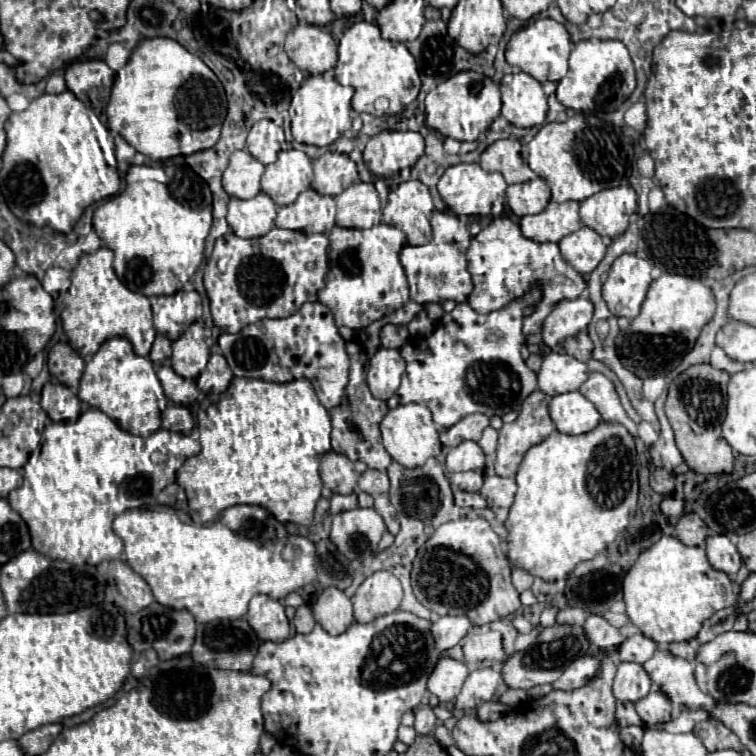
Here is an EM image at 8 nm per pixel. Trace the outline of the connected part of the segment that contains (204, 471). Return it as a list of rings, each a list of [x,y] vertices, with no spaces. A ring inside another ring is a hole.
[[[234,378],[228,386],[226,392],[218,394],[218,396],[206,396],[204,402],[200,404],[200,410],[198,410],[198,432],[200,432],[200,444],[202,444],[202,450],[200,454],[196,456],[190,456],[184,466],[176,472],[176,482],[182,487],[188,500],[188,516],[194,518],[194,522],[210,522],[210,520],[216,520],[216,516],[230,508],[230,506],[236,506],[236,504],[258,504],[262,508],[266,508],[268,512],[274,514],[276,520],[280,522],[294,522],[294,524],[310,524],[312,518],[314,518],[314,508],[316,508],[316,502],[320,498],[320,490],[322,490],[322,480],[320,480],[320,472],[318,472],[318,466],[320,466],[320,458],[330,452],[330,430],[332,430],[332,424],[330,424],[330,416],[326,412],[326,408],[318,402],[316,394],[314,394],[314,388],[312,384],[306,380],[306,378],[300,378],[300,380],[292,380],[292,382],[286,382],[286,384],[276,384],[276,382],[266,382],[266,380],[258,380],[258,378]]]

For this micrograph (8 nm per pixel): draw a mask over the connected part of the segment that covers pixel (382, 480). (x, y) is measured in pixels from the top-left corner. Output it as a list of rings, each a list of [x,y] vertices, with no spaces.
[[[366,470],[360,480],[358,480],[358,488],[370,496],[378,496],[378,494],[386,494],[388,488],[390,488],[390,482],[388,482],[388,476],[386,472],[380,472],[380,470]]]

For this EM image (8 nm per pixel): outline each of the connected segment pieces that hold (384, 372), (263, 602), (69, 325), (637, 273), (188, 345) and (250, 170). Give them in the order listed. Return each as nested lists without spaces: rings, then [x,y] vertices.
[[[378,348],[368,370],[368,388],[372,390],[372,396],[388,400],[400,386],[404,366],[406,362],[398,350]]]
[[[258,594],[250,600],[246,618],[260,640],[284,642],[290,636],[290,622],[284,614],[284,606],[266,594]]]
[[[102,246],[92,254],[82,254],[78,266],[72,270],[69,289],[58,298],[63,302],[60,320],[70,338],[70,346],[80,354],[96,354],[100,344],[112,336],[128,338],[136,354],[148,356],[156,330],[152,324],[150,300],[144,294],[128,290],[112,268],[112,250]]]
[[[622,254],[612,264],[608,278],[602,286],[608,310],[614,316],[636,318],[652,282],[652,262],[638,258],[636,254]]]
[[[190,328],[172,344],[172,368],[182,378],[198,378],[210,358],[212,338],[204,328]]]
[[[236,150],[230,156],[230,164],[224,172],[224,190],[234,198],[254,198],[260,192],[260,178],[264,174],[264,164],[256,162],[248,150]]]

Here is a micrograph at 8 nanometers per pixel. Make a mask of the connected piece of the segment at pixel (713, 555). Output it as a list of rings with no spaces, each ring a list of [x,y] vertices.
[[[722,534],[708,536],[706,538],[706,554],[708,554],[708,562],[716,570],[722,570],[726,574],[736,574],[742,566],[740,552],[736,550],[736,546],[730,542],[728,536],[722,536]]]

